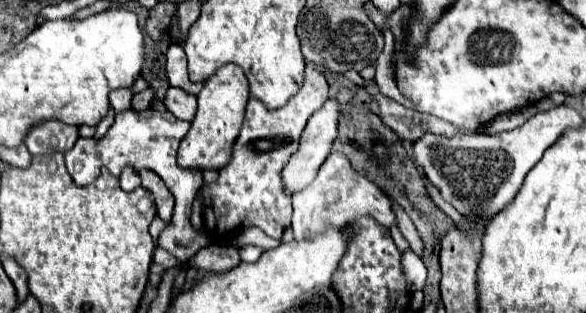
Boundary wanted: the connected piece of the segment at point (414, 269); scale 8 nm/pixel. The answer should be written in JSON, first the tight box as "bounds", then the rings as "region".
{"bounds":[402,250,426,292],"region":[[[408,250],[408,252],[404,252],[402,264],[404,264],[404,276],[408,280],[410,290],[412,292],[422,290],[424,282],[426,282],[426,266],[424,266],[424,262],[412,250]]]}

